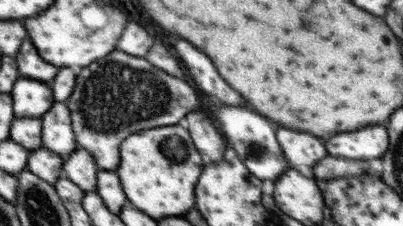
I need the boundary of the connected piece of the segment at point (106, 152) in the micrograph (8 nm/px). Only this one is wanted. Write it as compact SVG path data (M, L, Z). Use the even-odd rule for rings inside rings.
M114 50L110 58L86 66L78 78L78 90L68 100L79 146L87 150L100 169L114 170L120 164L120 144L126 136L152 128L172 126L190 110L202 106L200 96L182 79L170 76L144 58Z

